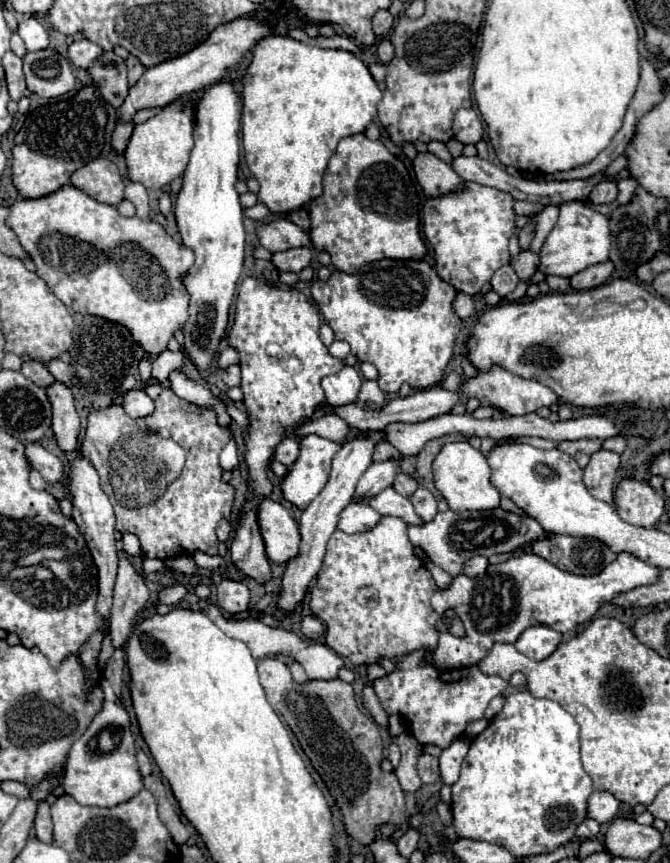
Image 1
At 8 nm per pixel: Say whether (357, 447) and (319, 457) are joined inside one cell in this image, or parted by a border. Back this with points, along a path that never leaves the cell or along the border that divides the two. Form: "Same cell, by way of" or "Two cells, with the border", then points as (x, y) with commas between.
Two cells, with the border (302, 510), (305, 510), (309, 503), (325, 488), (332, 469), (333, 457), (342, 449), (342, 445)

